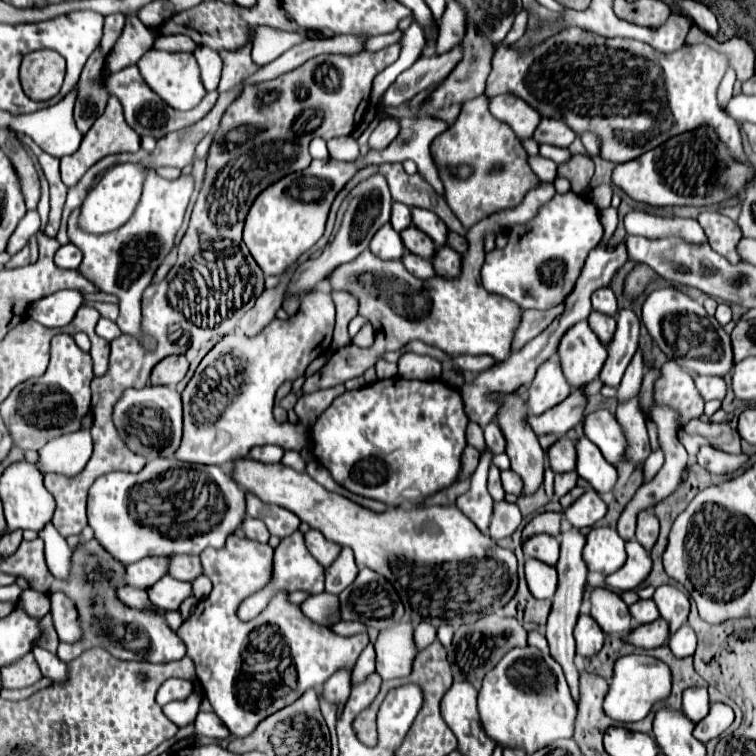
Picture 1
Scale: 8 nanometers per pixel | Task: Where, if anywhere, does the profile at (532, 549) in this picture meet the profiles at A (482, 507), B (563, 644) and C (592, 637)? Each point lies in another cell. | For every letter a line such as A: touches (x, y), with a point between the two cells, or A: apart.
A: apart
B: touches (559, 552)
C: apart

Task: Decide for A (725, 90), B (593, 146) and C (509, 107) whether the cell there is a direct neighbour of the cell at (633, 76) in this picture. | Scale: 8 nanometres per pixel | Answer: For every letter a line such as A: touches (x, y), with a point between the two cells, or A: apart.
A: touches (717, 91)
B: touches (599, 137)
C: touches (521, 99)

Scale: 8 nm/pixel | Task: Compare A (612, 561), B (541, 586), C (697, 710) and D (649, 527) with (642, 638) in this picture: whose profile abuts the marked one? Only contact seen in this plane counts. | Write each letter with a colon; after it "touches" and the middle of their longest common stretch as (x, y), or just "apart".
A: apart
B: apart
C: apart
D: apart

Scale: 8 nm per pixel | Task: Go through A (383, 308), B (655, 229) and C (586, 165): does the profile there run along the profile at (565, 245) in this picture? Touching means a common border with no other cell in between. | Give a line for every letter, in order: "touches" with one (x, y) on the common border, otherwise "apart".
A: touches (495, 293)
B: apart
C: touches (577, 192)

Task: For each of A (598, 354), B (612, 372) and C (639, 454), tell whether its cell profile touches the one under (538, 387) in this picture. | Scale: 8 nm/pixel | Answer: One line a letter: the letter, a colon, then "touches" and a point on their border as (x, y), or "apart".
A: touches (564, 372)
B: apart
C: apart

